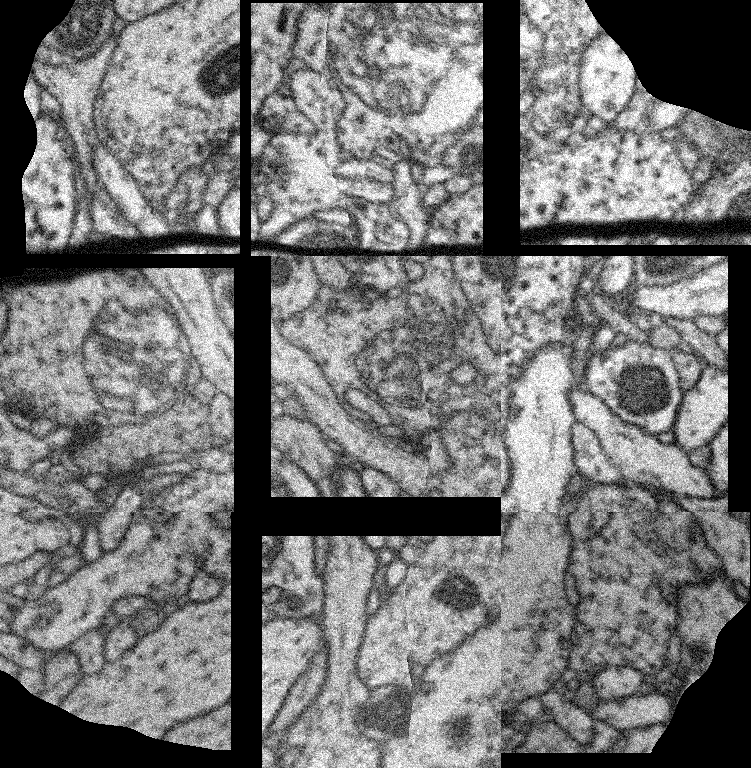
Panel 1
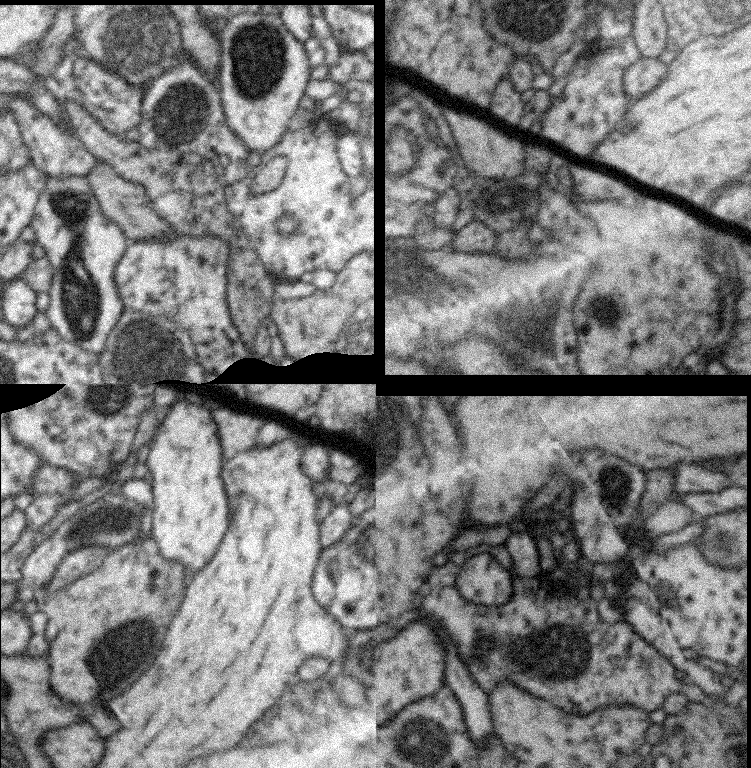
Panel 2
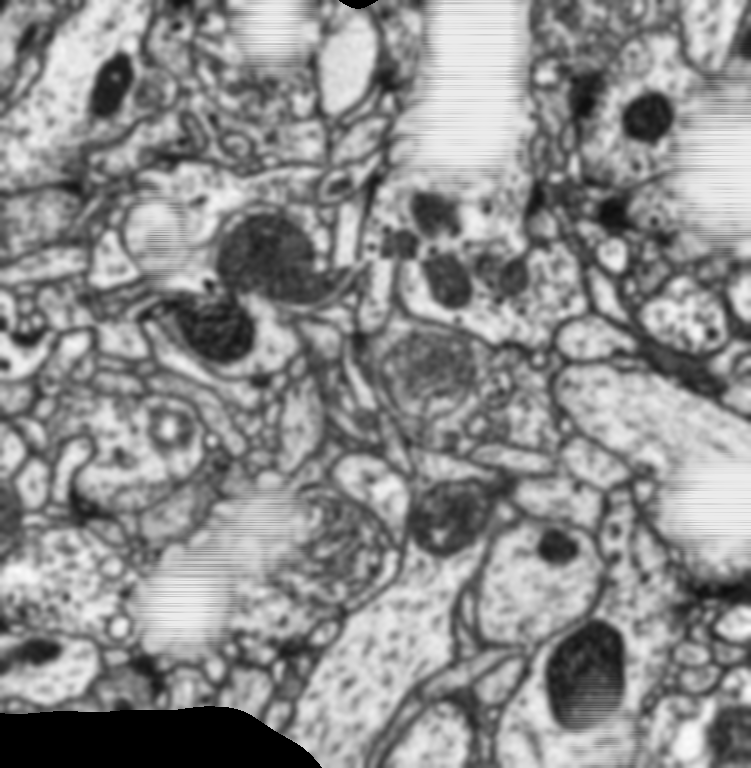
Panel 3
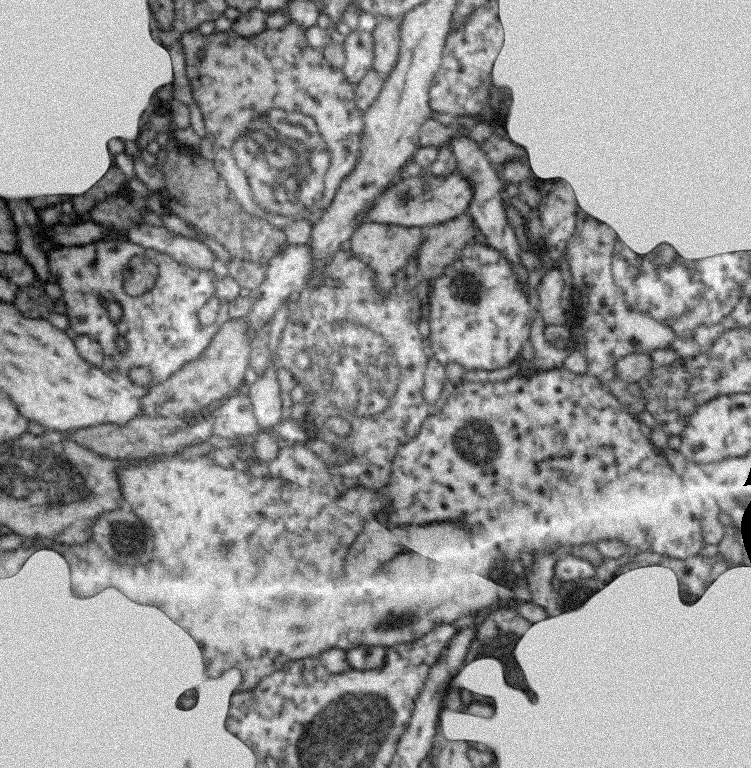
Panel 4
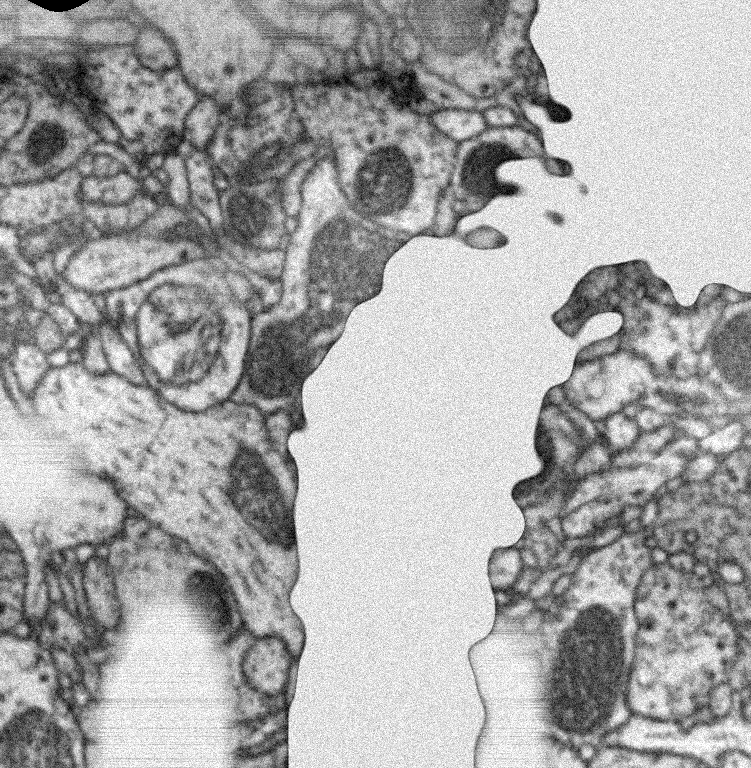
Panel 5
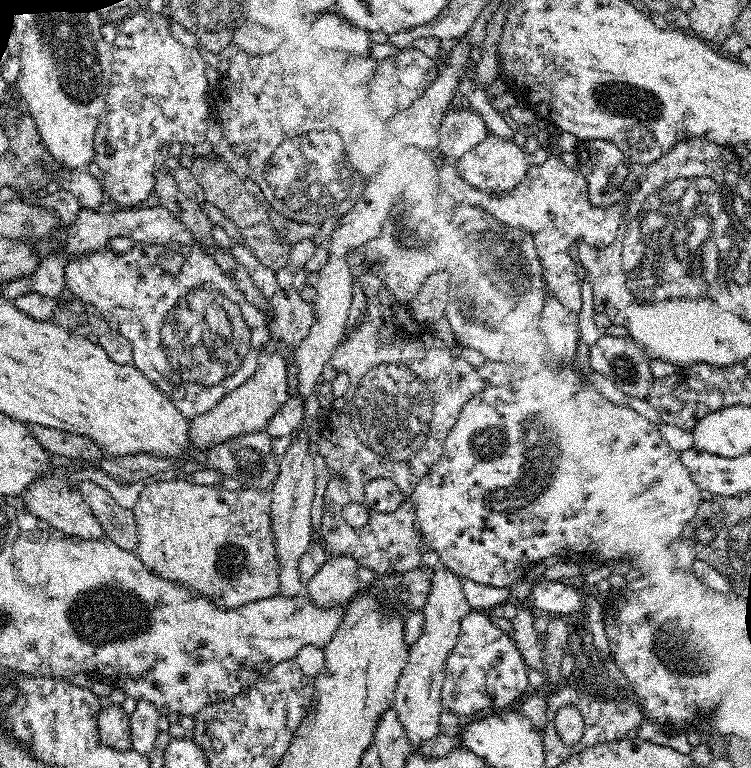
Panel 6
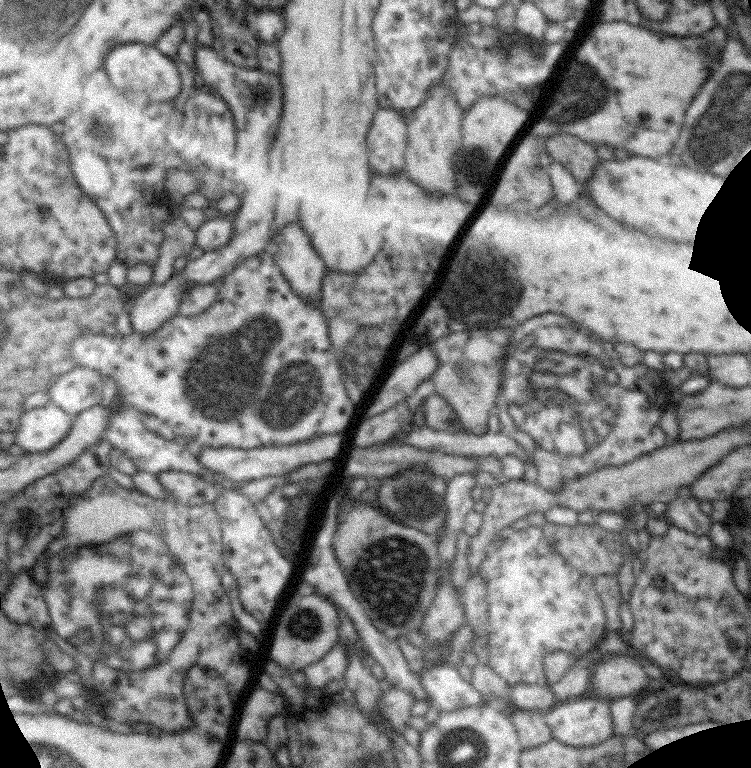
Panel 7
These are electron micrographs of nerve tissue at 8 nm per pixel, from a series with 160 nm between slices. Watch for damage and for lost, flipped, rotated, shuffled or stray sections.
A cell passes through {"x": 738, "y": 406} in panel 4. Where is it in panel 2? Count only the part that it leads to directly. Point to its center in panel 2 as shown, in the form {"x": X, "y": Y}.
{"x": 19, "y": 307}

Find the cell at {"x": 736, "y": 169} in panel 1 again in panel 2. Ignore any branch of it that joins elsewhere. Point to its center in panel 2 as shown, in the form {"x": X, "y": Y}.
{"x": 581, "y": 749}

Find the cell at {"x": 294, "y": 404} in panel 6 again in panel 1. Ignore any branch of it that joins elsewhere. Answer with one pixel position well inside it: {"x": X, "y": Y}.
{"x": 383, "y": 489}

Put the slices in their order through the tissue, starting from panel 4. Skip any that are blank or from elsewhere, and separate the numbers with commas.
4, 1, 6, 3, 7, 5, 2

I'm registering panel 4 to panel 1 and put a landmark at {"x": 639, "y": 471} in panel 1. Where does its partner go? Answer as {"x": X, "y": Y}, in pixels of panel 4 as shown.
{"x": 429, "y": 703}

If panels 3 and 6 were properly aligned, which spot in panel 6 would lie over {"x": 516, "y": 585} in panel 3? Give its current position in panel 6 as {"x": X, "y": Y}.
{"x": 191, "y": 534}

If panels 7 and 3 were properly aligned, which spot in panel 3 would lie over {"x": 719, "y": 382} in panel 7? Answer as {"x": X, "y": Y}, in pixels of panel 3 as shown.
{"x": 272, "y": 699}

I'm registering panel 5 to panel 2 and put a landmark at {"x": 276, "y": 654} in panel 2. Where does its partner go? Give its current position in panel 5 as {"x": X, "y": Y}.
{"x": 250, "y": 458}

